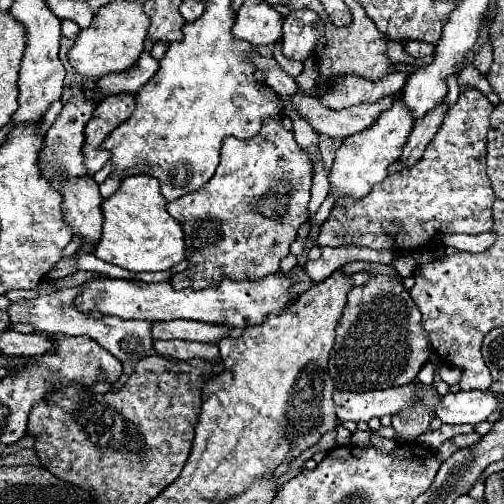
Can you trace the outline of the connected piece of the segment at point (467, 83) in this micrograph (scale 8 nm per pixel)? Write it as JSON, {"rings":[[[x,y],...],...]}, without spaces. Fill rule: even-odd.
{"rings":[[[466,66],[464,70],[458,72],[458,86],[460,86],[460,90],[476,88],[476,90],[482,90],[484,94],[490,94],[490,92],[492,92],[488,80],[486,80],[486,78],[480,74],[480,70],[474,68],[474,66]]]}

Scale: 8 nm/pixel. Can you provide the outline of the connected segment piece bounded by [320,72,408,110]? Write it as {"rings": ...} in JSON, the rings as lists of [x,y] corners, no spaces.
{"rings":[[[392,72],[390,76],[384,76],[378,82],[368,82],[360,76],[340,76],[334,80],[334,84],[328,86],[320,102],[328,108],[340,110],[362,102],[376,102],[382,96],[396,94],[404,88],[408,78],[408,72]]]}

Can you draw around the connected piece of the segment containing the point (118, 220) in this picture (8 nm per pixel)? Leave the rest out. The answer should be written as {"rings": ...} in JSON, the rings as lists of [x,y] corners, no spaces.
{"rings":[[[138,174],[122,180],[120,190],[102,202],[102,214],[102,238],[94,248],[96,258],[130,272],[170,270],[174,264],[186,260],[188,250],[184,244],[184,232],[178,220],[168,214],[156,178]]]}

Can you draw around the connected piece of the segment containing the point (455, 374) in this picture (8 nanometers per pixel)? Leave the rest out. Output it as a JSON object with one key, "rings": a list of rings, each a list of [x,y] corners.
{"rings":[[[442,364],[442,366],[438,368],[438,372],[440,372],[440,378],[442,378],[446,384],[458,384],[458,382],[460,382],[460,372],[458,372],[458,368],[454,368],[454,366],[450,366],[450,364]]]}

